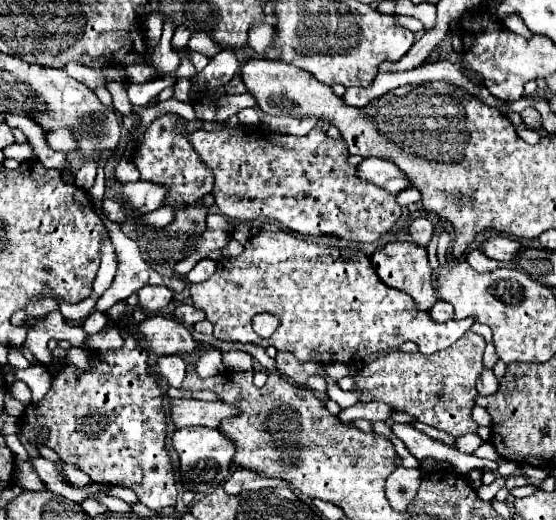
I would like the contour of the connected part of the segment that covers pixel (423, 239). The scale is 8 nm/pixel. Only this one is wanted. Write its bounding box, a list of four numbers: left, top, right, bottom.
[410,218,435,246]

